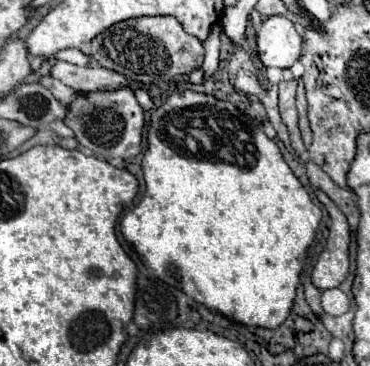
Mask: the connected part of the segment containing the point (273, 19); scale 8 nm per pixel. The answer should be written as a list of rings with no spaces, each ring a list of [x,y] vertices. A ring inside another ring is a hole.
[[[270,16],[256,36],[258,56],[266,68],[290,68],[302,50],[302,36],[284,16]]]

